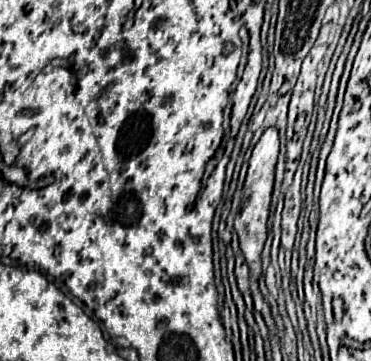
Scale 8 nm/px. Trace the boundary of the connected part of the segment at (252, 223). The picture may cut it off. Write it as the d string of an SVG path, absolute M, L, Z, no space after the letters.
M266 128L264 134L260 136L258 144L252 150L250 156L250 170L246 176L246 202L240 212L240 216L234 222L234 231L240 236L240 246L244 252L244 258L250 266L250 272L262 274L262 260L260 252L266 242L266 220L268 220L268 210L270 210L270 194L272 194L272 184L274 184L274 166L278 158L278 130L276 128Z

